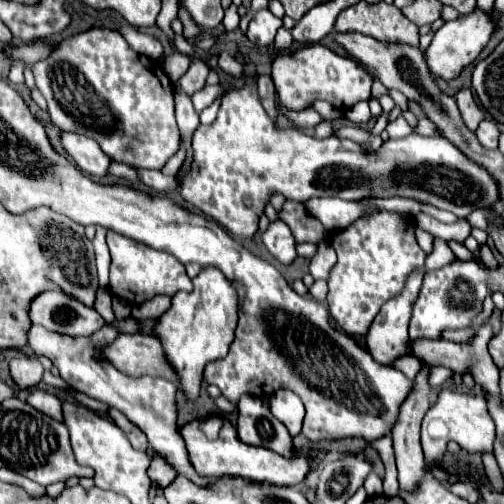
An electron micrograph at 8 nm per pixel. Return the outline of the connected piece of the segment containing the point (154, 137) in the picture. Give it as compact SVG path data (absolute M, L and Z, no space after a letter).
M92 28L64 38L48 58L32 64L36 86L48 102L52 122L64 132L76 132L94 138L102 152L114 162L126 162L136 168L160 170L180 148L180 132L174 120L174 84L158 60L134 52L114 30Z

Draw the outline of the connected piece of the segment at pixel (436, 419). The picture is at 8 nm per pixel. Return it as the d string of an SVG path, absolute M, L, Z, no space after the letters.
M450 388L440 390L436 402L430 406L422 420L422 450L426 462L436 462L444 456L446 444L456 440L468 452L492 452L492 438L494 438L494 422L488 414L486 400L476 394L464 394Z

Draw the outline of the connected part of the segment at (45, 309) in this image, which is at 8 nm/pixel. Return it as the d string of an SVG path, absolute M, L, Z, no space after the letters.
M64 292L38 294L30 306L30 320L52 332L60 332L60 334L68 334L68 336L92 336L94 330L100 330L100 326L106 324L104 318L94 308L82 304L80 300L76 300Z

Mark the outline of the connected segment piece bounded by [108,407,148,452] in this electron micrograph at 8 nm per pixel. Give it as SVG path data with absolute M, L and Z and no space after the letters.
M110 407L108 414L112 416L114 423L124 430L124 434L126 434L126 438L130 440L132 448L136 448L136 450L144 450L144 452L146 452L146 448L148 448L146 434L144 434L140 428L136 428L136 426L134 426L124 414L120 414L120 411L114 410L114 408Z

